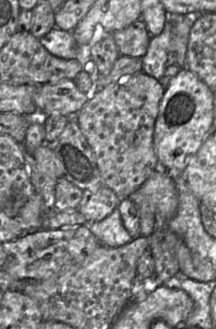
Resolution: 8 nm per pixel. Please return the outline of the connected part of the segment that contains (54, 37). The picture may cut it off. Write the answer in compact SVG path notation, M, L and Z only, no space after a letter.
M54 27L39 40L54 56L63 59L77 59L82 63L83 68L85 68L85 62L90 62L90 45L79 46L72 31L64 31Z

